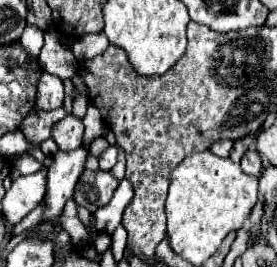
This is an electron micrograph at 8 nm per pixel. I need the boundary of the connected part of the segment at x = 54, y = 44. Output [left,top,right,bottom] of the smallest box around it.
[39,28,77,80]

